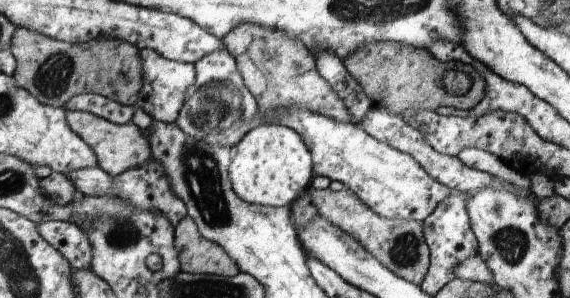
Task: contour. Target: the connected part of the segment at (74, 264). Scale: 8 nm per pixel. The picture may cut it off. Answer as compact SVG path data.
M44 221L36 224L40 236L44 237L54 248L63 253L64 258L74 270L90 269L92 262L92 245L88 235L71 222Z

